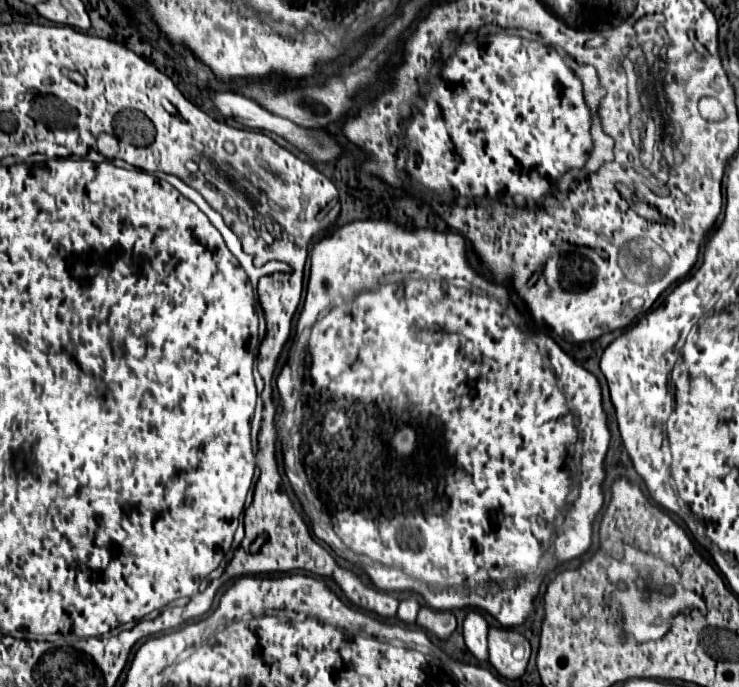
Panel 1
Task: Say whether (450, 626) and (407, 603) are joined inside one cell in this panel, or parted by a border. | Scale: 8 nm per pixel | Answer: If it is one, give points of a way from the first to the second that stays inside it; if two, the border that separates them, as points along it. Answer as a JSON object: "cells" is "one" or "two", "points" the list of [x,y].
{"cells":"two","points":[[415,626],[418,617],[418,612],[420,611],[422,604]]}

